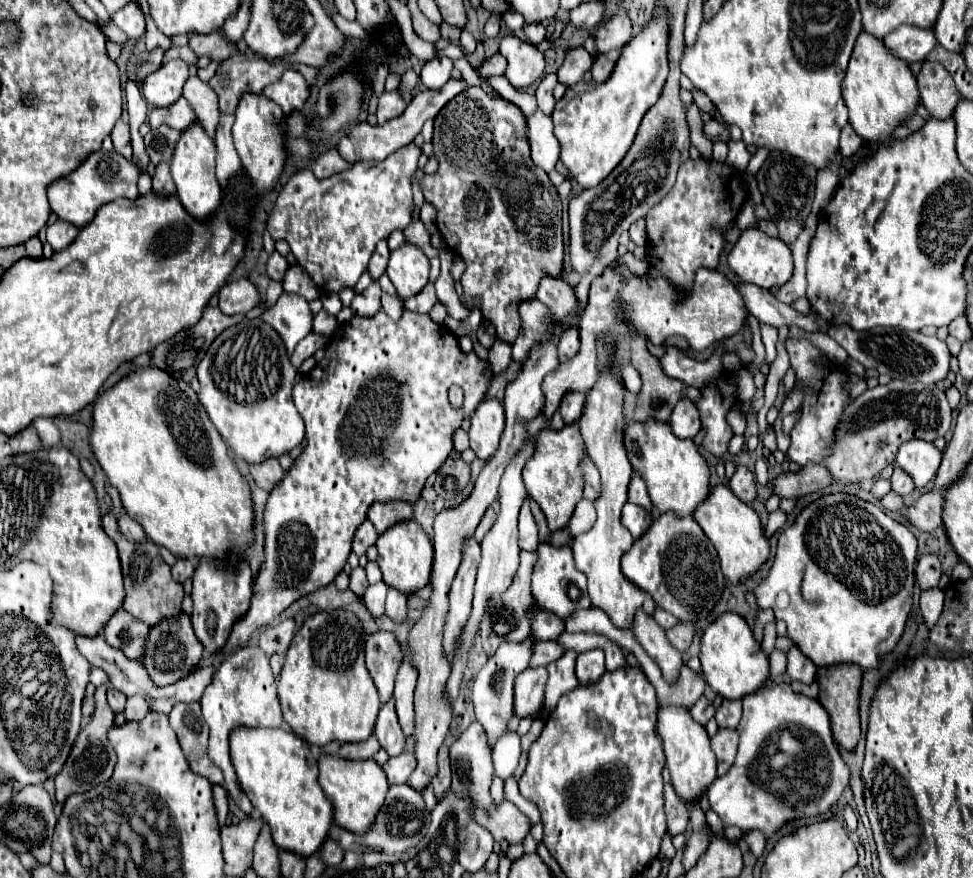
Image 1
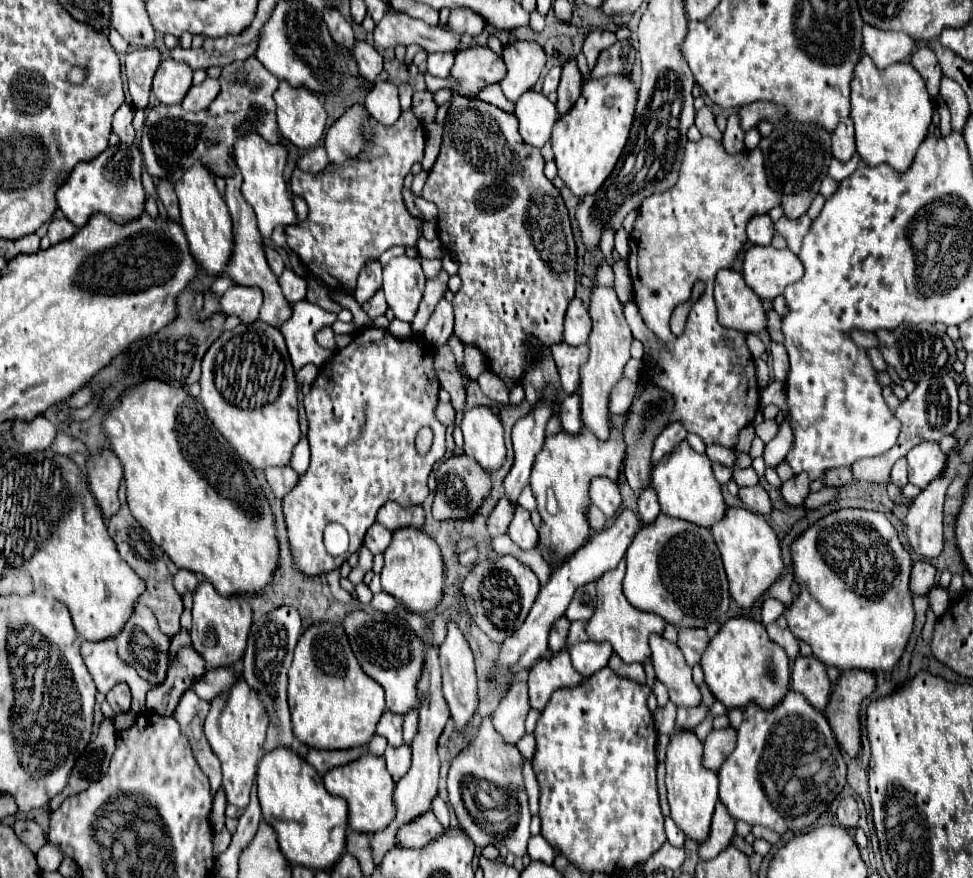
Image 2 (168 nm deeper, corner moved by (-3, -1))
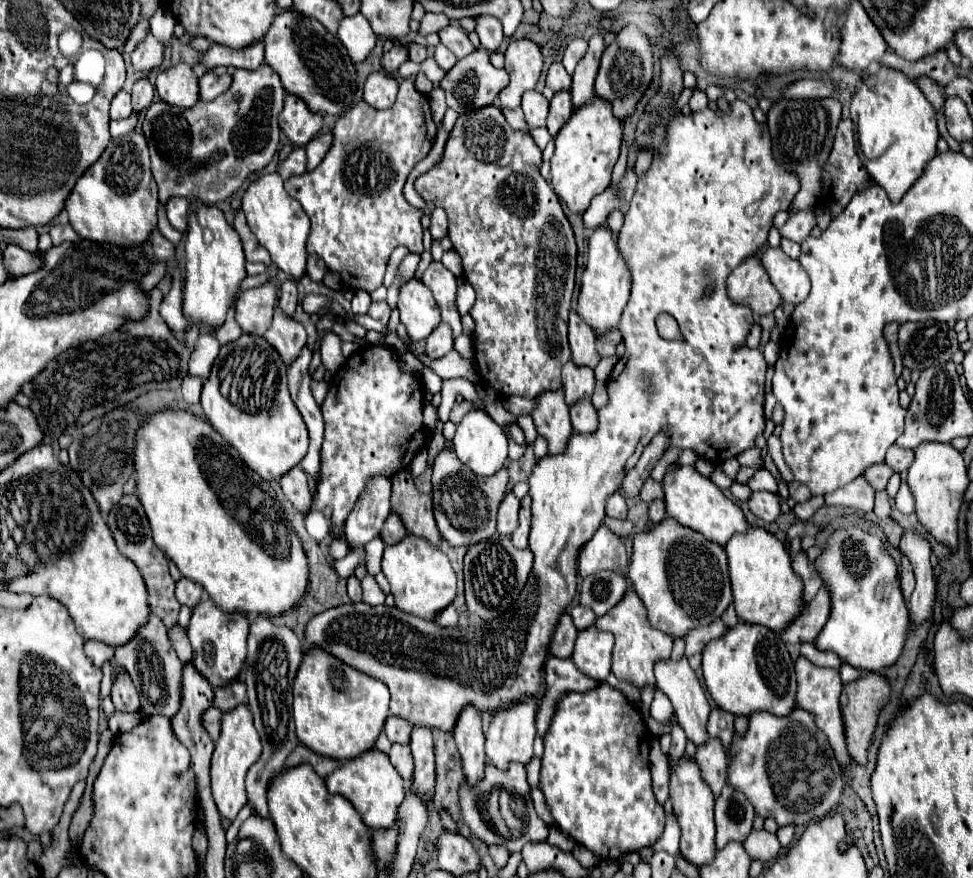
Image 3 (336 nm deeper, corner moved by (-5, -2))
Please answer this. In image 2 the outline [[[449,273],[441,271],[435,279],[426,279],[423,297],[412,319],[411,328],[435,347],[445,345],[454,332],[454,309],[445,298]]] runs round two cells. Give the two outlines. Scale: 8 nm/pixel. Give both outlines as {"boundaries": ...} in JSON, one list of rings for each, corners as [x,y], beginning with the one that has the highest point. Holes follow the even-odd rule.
{"boundaries":[[[[441,271],[435,279],[426,279],[423,297],[416,310],[415,317],[410,322],[413,332],[418,331],[420,333],[424,331],[424,327],[427,327],[429,318],[445,295],[449,277],[449,273]]],[[[444,297],[436,306],[434,313],[427,322],[427,327],[420,332],[427,342],[435,347],[445,345],[454,332],[454,309],[452,302],[448,302]]]]}

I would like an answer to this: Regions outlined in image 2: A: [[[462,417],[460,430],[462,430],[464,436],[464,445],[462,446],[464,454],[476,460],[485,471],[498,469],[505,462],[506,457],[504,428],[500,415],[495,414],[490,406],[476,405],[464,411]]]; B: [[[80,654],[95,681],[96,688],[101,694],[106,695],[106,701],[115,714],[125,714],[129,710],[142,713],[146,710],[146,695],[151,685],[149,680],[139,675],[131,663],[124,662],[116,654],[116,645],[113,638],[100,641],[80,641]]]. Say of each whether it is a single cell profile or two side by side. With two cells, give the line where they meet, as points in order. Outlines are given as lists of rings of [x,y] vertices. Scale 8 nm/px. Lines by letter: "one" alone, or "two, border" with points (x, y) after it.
A: one
B: two, border (105, 694), (116, 684), (124, 682), (131, 693), (130, 709)

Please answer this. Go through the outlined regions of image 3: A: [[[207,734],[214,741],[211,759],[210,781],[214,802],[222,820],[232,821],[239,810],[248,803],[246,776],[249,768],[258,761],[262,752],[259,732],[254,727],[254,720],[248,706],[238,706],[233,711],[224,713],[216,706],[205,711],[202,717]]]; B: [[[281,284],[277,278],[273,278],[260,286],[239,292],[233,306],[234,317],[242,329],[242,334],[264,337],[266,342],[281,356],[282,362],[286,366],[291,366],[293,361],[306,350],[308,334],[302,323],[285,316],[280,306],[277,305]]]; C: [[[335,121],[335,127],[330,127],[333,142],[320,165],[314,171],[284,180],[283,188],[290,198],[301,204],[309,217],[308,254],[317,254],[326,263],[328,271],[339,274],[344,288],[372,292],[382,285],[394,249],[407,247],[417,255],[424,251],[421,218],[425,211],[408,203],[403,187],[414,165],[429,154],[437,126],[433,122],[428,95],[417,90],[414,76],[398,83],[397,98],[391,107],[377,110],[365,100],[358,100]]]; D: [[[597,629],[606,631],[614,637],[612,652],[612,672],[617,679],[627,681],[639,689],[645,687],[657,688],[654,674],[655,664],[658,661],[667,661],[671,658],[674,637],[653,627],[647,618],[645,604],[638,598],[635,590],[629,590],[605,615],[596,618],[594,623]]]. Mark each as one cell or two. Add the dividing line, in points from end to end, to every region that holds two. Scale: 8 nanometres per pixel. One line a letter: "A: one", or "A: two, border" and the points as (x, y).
A: two, border (224, 713), (221, 717), (219, 735), (216, 742)
B: two, border (277, 305), (274, 309), (270, 325), (264, 332), (264, 336)
C: one
D: one

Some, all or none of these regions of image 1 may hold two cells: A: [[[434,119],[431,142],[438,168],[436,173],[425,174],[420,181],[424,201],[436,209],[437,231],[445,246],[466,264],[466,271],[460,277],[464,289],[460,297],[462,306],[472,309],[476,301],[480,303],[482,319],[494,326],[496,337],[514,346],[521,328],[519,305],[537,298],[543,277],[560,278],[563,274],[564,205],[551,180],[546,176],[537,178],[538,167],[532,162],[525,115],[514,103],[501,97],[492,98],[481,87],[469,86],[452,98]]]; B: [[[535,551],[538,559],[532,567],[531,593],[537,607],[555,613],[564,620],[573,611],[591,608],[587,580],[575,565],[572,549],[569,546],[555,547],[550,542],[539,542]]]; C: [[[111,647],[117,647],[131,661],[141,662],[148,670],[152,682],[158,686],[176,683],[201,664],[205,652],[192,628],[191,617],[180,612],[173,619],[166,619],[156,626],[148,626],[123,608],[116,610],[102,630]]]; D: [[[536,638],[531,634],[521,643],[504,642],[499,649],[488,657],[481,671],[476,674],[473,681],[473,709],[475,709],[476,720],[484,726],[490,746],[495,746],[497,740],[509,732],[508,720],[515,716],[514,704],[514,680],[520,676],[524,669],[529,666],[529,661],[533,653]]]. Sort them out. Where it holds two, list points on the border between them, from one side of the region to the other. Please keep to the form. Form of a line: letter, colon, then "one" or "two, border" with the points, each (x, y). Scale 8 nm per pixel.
A: one
B: one
C: two, border (151, 626), (145, 638), (141, 662)
D: one

